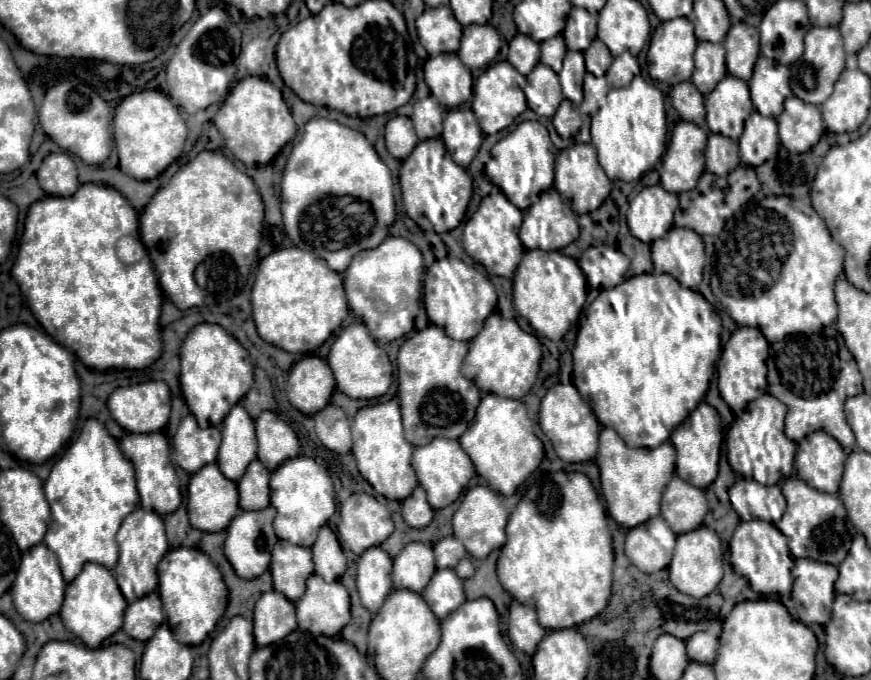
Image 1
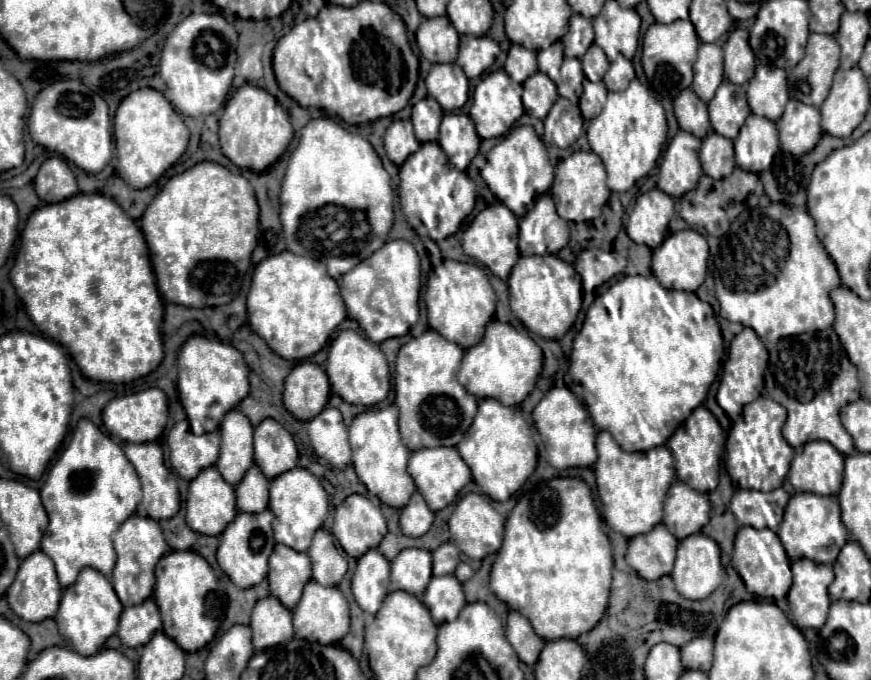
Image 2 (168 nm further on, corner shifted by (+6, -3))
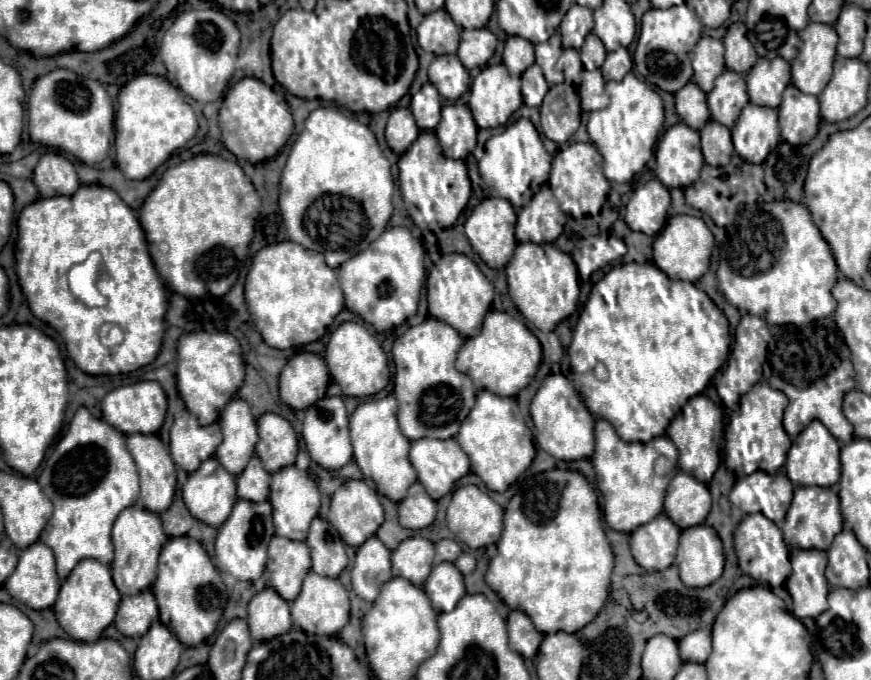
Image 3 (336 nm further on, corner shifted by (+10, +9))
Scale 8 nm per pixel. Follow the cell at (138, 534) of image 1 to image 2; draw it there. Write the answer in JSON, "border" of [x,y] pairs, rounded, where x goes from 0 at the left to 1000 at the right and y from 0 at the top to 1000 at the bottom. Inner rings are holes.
{"border":[[[149,759],[131,785],[131,809],[135,824],[131,832],[129,856],[135,879],[140,882],[140,891],[154,891],[158,885],[165,885],[177,871],[177,859],[179,859],[177,835],[181,824],[195,809],[181,768],[177,768],[175,762]]]}

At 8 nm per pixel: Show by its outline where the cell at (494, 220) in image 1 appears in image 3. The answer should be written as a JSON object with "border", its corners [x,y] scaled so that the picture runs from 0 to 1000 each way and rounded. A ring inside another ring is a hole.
{"border":[[[556,291],[540,321],[533,329],[533,341],[542,359],[542,365],[551,374],[551,379],[563,391],[563,394],[579,394],[581,385],[588,379],[590,365],[592,365],[592,350],[590,350],[590,329],[592,329],[592,312],[581,297],[579,291]]]}

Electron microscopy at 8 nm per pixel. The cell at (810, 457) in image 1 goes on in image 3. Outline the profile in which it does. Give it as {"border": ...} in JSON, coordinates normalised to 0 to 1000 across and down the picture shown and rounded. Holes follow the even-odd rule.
{"border":[[[935,618],[909,650],[902,676],[902,697],[912,712],[921,715],[958,715],[964,706],[964,653],[944,621]]]}

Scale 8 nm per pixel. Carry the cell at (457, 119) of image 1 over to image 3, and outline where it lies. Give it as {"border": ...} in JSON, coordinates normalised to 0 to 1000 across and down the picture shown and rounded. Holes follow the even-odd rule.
{"border":[[[524,150],[507,159],[507,176],[503,182],[501,200],[512,232],[535,232],[546,215],[546,197],[549,185],[535,153]]]}

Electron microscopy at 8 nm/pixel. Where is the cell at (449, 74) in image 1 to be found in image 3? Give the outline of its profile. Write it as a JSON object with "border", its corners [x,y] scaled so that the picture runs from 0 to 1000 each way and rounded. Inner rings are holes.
{"border":[[[524,79],[501,82],[491,100],[491,115],[512,147],[526,147],[540,126],[540,109]]]}

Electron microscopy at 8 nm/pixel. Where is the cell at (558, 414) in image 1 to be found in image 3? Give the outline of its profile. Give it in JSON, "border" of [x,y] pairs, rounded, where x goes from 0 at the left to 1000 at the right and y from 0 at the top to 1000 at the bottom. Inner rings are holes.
{"border":[[[631,550],[608,591],[608,612],[615,626],[615,653],[638,676],[677,674],[682,665],[682,612],[670,597],[661,571],[645,550]]]}

